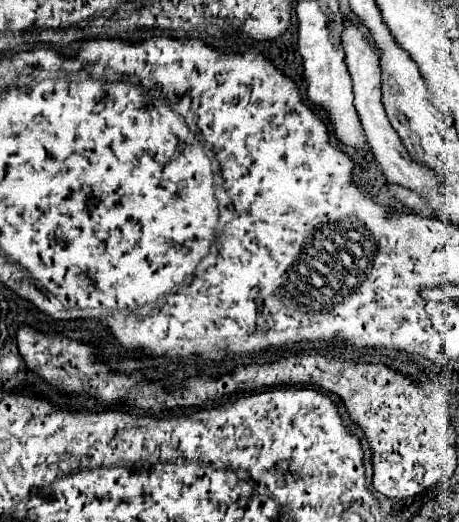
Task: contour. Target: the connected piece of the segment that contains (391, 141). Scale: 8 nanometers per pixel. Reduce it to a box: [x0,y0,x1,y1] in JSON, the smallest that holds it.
[342,21,426,191]

